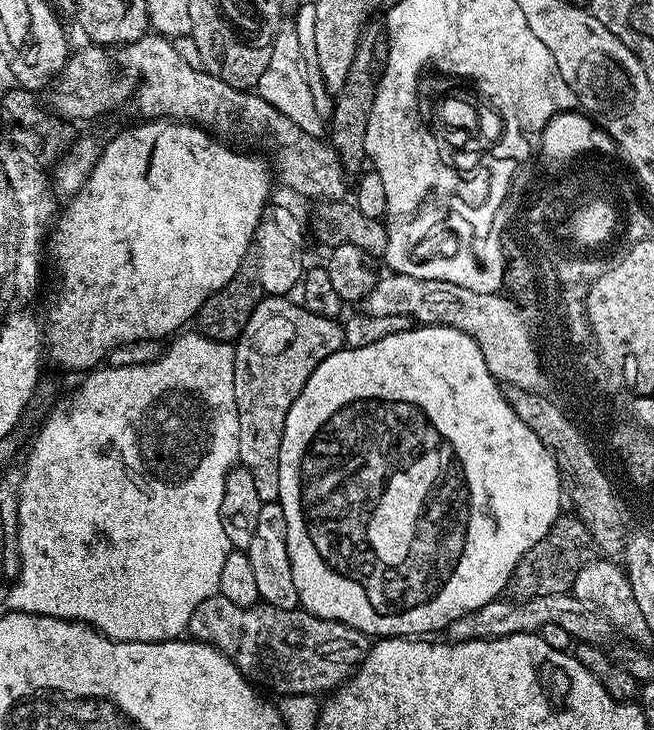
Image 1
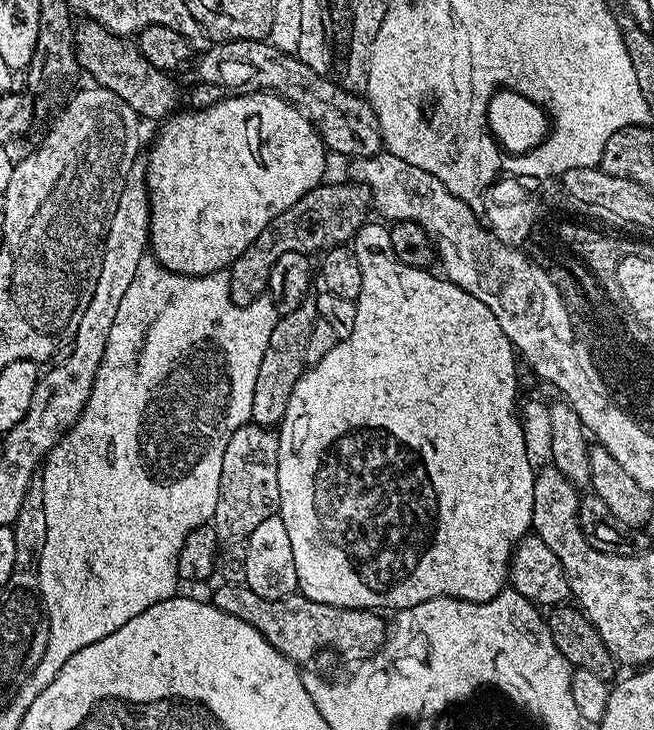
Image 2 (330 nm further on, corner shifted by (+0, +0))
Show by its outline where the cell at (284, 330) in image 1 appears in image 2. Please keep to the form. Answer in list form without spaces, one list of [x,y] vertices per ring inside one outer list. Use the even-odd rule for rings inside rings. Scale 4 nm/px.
[[[242,427],[233,432],[222,460],[218,502],[210,524],[216,529],[217,541],[225,545],[232,544],[235,540],[247,541],[261,522],[277,515],[280,507],[276,449],[272,446],[252,448],[252,436],[248,431],[247,427]]]

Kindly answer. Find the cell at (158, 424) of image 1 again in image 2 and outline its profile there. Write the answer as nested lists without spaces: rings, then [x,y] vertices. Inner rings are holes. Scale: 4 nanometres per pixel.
[[[148,254],[138,262],[137,273],[134,274],[133,281],[119,302],[113,325],[110,326],[105,353],[102,354],[101,365],[98,366],[89,402],[86,403],[79,419],[71,425],[72,430],[69,429],[61,437],[59,444],[47,453],[42,464],[46,546],[42,546],[40,559],[40,597],[44,599],[44,611],[48,622],[48,645],[38,666],[34,666],[28,675],[28,681],[18,689],[21,705],[33,703],[36,696],[42,694],[50,686],[50,682],[54,682],[62,666],[66,666],[66,662],[70,662],[70,658],[78,654],[78,650],[114,634],[122,626],[126,626],[130,618],[142,614],[158,602],[171,600],[177,595],[176,555],[190,530],[205,527],[211,521],[218,502],[222,460],[226,454],[228,440],[233,432],[245,427],[246,422],[252,419],[254,382],[258,382],[258,366],[262,366],[262,354],[266,354],[270,334],[274,334],[274,326],[278,319],[276,306],[272,303],[272,297],[267,294],[261,294],[247,302],[237,302],[232,295],[229,277],[229,273],[224,270],[207,275],[185,275],[165,267],[158,259]]]

